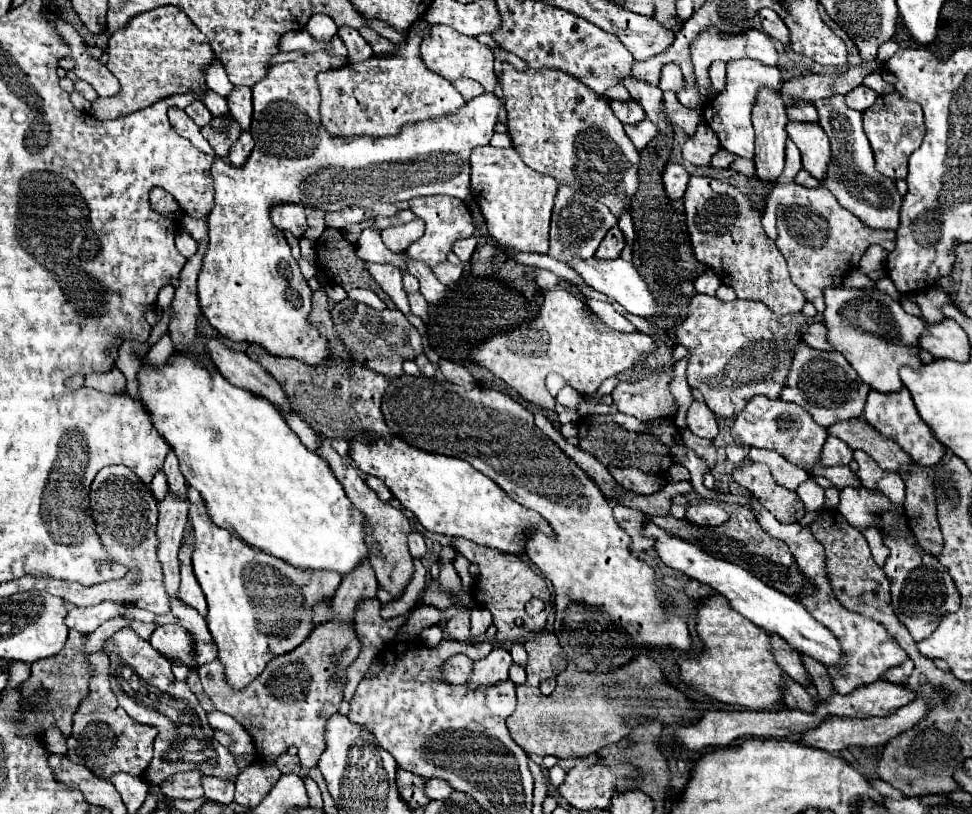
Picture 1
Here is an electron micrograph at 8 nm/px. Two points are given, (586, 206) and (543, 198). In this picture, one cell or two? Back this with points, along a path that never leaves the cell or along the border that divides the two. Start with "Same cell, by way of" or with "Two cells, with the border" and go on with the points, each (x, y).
Two cells, with the border (548, 254), (549, 226), (551, 223), (552, 209), (554, 208), (554, 197), (556, 191), (558, 190), (559, 184)

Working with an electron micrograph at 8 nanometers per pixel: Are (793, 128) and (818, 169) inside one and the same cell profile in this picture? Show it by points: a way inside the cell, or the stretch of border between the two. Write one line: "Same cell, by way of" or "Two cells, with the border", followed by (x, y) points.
Same cell, by way of (816, 147)

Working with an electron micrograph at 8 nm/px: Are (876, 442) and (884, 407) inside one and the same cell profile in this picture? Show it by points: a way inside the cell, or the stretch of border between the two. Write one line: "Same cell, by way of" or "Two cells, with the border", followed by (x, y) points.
Two cells, with the border (863, 416), (872, 427), (881, 431), (882, 435), (897, 441), (898, 445), (910, 455), (913, 463)

